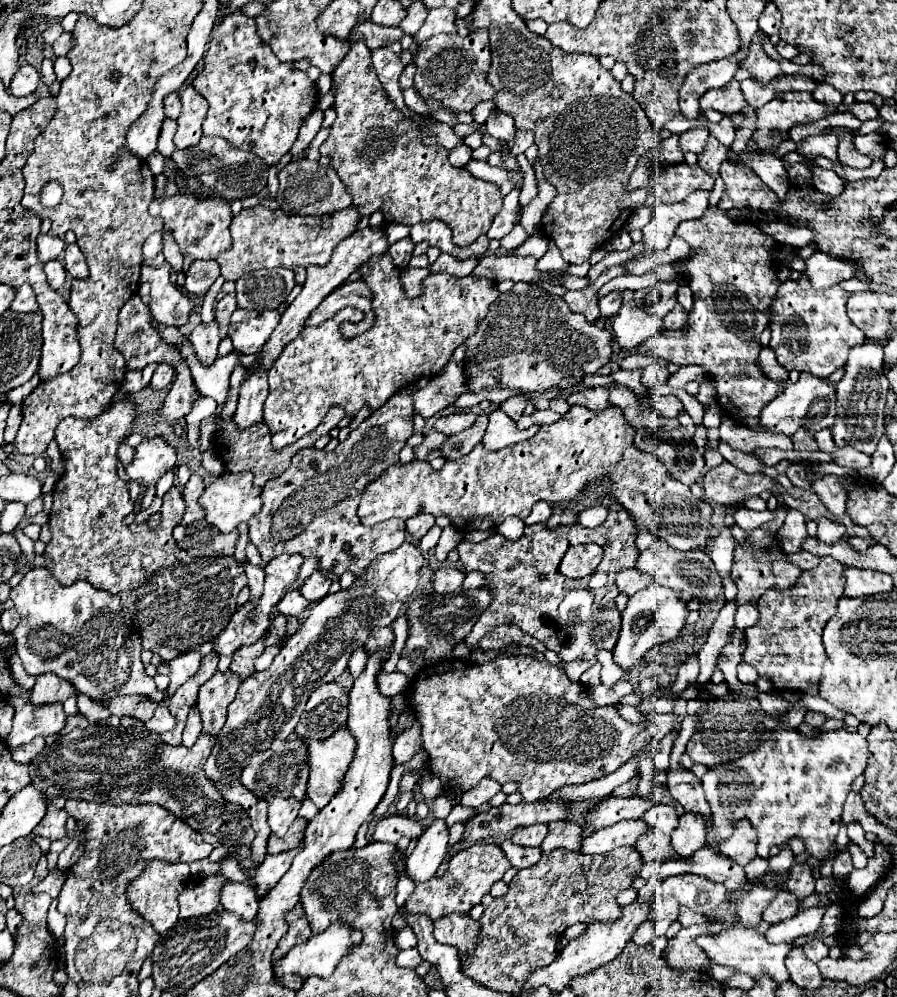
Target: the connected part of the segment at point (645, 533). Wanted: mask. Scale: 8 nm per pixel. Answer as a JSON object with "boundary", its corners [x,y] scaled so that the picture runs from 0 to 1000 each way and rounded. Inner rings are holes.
{"boundary":[[[719,530],[719,532],[715,532],[715,534],[710,536],[708,544],[712,553],[716,554],[727,546],[728,542],[730,542],[730,536]]]}

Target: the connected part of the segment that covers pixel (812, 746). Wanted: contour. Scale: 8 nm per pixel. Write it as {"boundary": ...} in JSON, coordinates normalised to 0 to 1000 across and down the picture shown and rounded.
{"boundary":[[[875,710],[862,716],[868,728],[853,746],[822,762],[788,772],[781,780],[795,814],[795,835],[788,841],[790,849],[797,851],[799,843],[810,841],[817,835],[817,824],[826,820],[837,822],[844,832],[847,860],[857,859],[862,849],[893,841],[897,853],[918,863],[931,847],[942,800],[949,794],[951,782],[967,768],[967,742],[958,734],[946,732],[902,740],[889,730],[873,728],[873,718],[877,718]]]}

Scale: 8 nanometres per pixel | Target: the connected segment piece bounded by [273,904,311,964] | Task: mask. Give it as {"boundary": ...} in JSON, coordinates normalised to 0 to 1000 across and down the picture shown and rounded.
{"boundary":[[[331,907],[322,917],[320,917],[320,925],[322,925],[322,933],[320,937],[313,941],[311,949],[304,955],[304,967],[318,957],[322,955],[322,951],[327,951],[329,947],[338,947],[340,943],[347,941],[347,931],[344,925],[340,923],[340,915],[336,913],[336,907]]]}

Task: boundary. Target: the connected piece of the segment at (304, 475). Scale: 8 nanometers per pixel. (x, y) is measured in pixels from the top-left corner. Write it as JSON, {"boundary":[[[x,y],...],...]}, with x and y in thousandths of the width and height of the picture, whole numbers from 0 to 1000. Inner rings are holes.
{"boundary":[[[445,393],[429,407],[407,419],[371,453],[336,451],[324,467],[311,479],[293,489],[293,510],[278,526],[278,540],[287,548],[293,564],[311,556],[336,556],[353,560],[358,570],[380,578],[385,572],[402,578],[409,566],[427,554],[438,554],[452,542],[452,524],[431,522],[418,528],[405,528],[398,520],[398,504],[416,479],[445,463],[445,453],[460,435],[460,397]]]}

